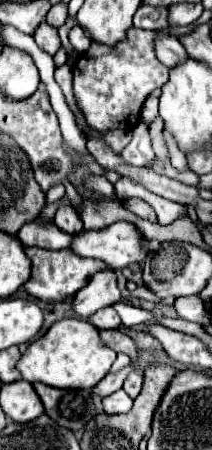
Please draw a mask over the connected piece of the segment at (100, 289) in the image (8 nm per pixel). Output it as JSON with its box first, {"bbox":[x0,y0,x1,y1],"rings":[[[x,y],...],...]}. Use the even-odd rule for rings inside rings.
{"bbox":[72,269,120,317],"rings":[[[112,269],[98,271],[92,281],[80,289],[72,301],[72,309],[78,317],[90,317],[98,309],[120,301],[120,289],[116,285],[116,273]]]}

